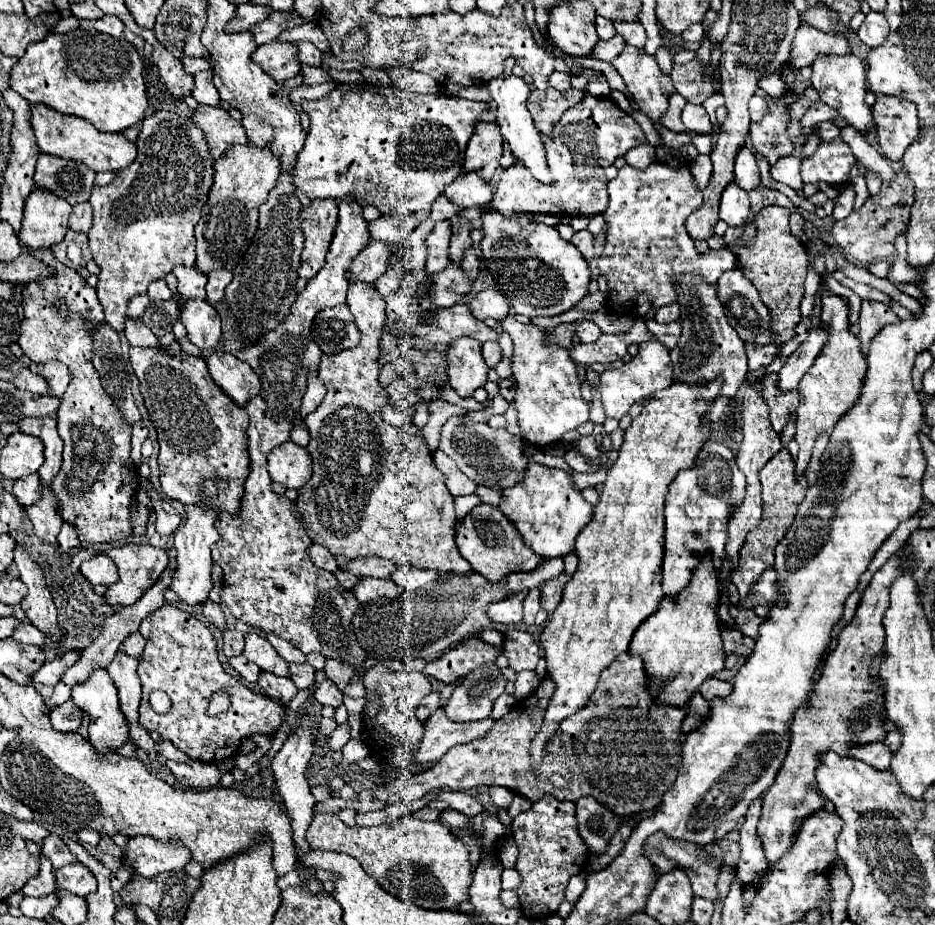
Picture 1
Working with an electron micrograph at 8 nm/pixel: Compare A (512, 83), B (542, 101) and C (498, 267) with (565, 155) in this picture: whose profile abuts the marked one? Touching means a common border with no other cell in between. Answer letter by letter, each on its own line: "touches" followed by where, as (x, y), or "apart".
A: touches (546, 163)
B: touches (557, 123)
C: touches (512, 214)

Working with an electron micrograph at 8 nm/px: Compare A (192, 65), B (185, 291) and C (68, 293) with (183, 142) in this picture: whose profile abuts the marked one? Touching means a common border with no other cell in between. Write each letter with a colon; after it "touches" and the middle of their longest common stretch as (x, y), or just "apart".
A: apart
B: touches (182, 265)
C: touches (100, 303)

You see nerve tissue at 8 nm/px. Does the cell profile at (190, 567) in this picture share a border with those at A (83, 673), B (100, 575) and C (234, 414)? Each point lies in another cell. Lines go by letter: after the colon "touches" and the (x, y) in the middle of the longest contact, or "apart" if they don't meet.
A: touches (170, 578)
B: apart
C: touches (202, 508)

